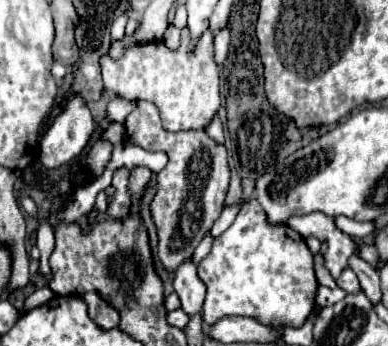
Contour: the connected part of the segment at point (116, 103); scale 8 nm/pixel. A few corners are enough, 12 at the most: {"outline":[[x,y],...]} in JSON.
{"outline":[[113,98],[107,106],[107,118],[125,122],[135,102]]}

